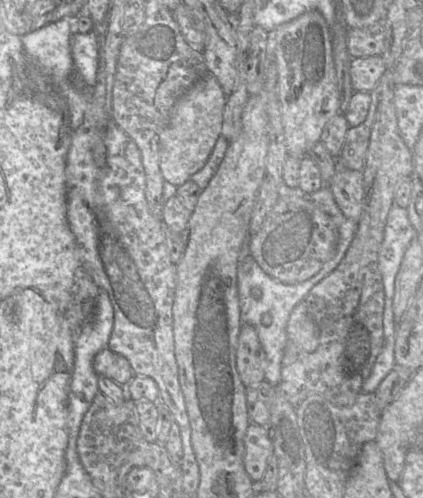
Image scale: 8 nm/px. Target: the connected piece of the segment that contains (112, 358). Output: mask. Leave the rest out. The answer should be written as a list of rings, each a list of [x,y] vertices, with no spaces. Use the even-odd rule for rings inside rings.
[[[107,348],[95,355],[93,369],[99,377],[112,379],[120,385],[126,385],[136,376],[129,361],[124,356]]]

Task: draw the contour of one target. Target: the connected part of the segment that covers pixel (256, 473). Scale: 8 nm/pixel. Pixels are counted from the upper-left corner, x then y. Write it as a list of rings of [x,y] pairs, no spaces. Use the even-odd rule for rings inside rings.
[[[251,422],[246,430],[244,466],[247,474],[258,482],[262,479],[268,461],[274,455],[273,445],[267,430]]]

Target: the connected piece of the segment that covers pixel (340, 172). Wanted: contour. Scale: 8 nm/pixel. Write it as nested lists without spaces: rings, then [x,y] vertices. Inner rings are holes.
[[[336,163],[329,188],[345,218],[358,221],[365,205],[362,170],[350,170]]]

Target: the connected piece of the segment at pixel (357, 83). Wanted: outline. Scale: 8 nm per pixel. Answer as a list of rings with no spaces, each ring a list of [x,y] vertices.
[[[382,56],[352,58],[350,74],[354,90],[371,92],[386,70],[387,67]]]

